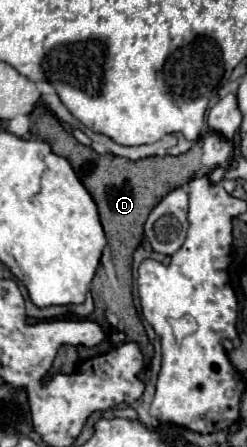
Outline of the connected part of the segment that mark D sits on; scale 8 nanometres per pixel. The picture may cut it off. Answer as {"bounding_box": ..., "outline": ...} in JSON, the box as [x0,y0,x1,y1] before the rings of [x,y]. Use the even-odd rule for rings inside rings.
{"bounding_box":[30,105,210,353],"outline":[[[36,105],[34,111],[30,113],[30,133],[36,139],[46,141],[56,155],[70,161],[78,179],[84,183],[84,187],[94,197],[94,201],[100,209],[100,219],[102,219],[104,231],[108,235],[108,245],[102,253],[102,265],[104,267],[102,265],[98,267],[96,277],[94,277],[92,287],[90,287],[92,297],[94,297],[94,305],[96,305],[94,319],[98,315],[104,315],[106,319],[116,315],[116,325],[118,325],[118,321],[126,321],[126,331],[124,331],[126,341],[138,343],[140,349],[146,353],[150,349],[150,341],[146,337],[142,321],[138,319],[136,309],[132,307],[134,303],[130,303],[132,301],[132,293],[130,293],[130,289],[132,289],[132,271],[130,271],[132,269],[132,255],[134,255],[134,251],[138,249],[138,245],[142,241],[142,225],[144,225],[144,219],[148,217],[146,213],[150,213],[152,207],[156,207],[156,203],[160,203],[158,199],[168,195],[172,189],[178,189],[178,187],[186,185],[194,177],[202,177],[202,175],[210,173],[210,169],[206,169],[200,163],[202,141],[196,141],[190,151],[186,151],[178,157],[168,157],[168,155],[166,157],[152,157],[152,159],[146,159],[148,163],[146,161],[130,161],[130,159],[114,157],[114,155],[110,155],[110,157],[108,155],[98,155],[94,149],[80,145],[62,127],[62,123],[50,113],[50,109],[46,109],[42,105]],[[126,163],[128,163],[128,171],[126,171]],[[152,175],[156,175],[156,179],[152,179]],[[130,313],[134,315],[134,321],[130,321],[132,319]]]}

